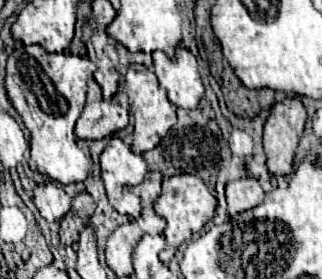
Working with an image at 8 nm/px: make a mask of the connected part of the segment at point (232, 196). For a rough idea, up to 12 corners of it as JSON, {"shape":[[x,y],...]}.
{"shape":[[256,179],[230,181],[225,196],[229,216],[256,207],[264,191]]}

